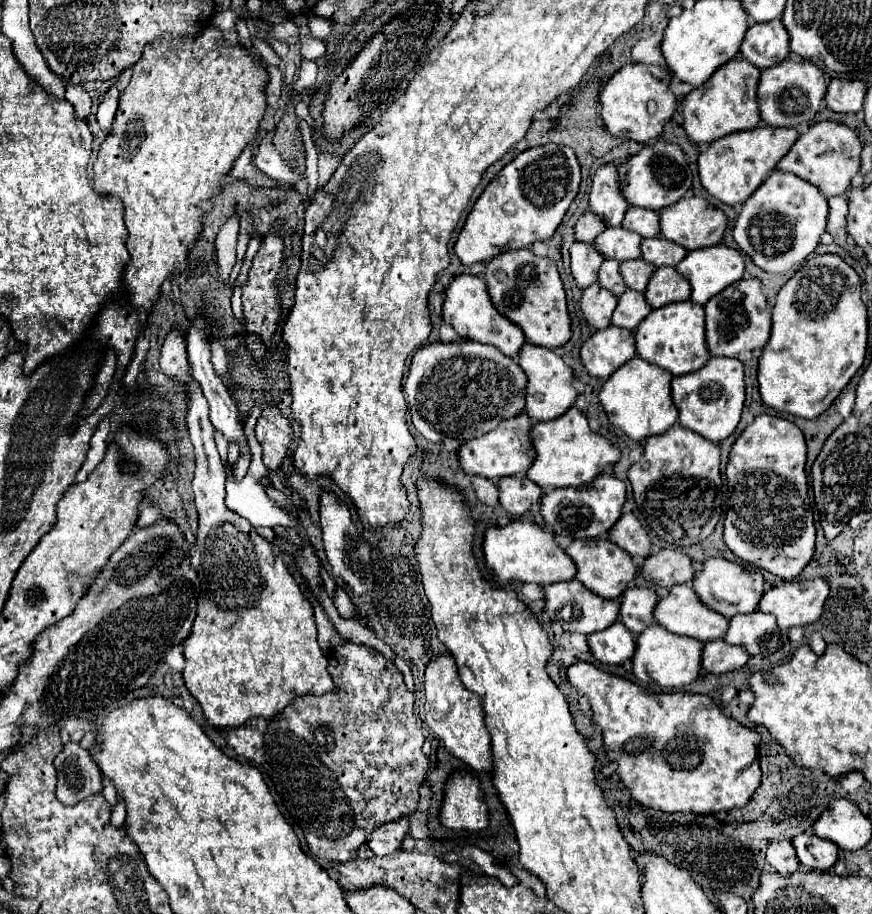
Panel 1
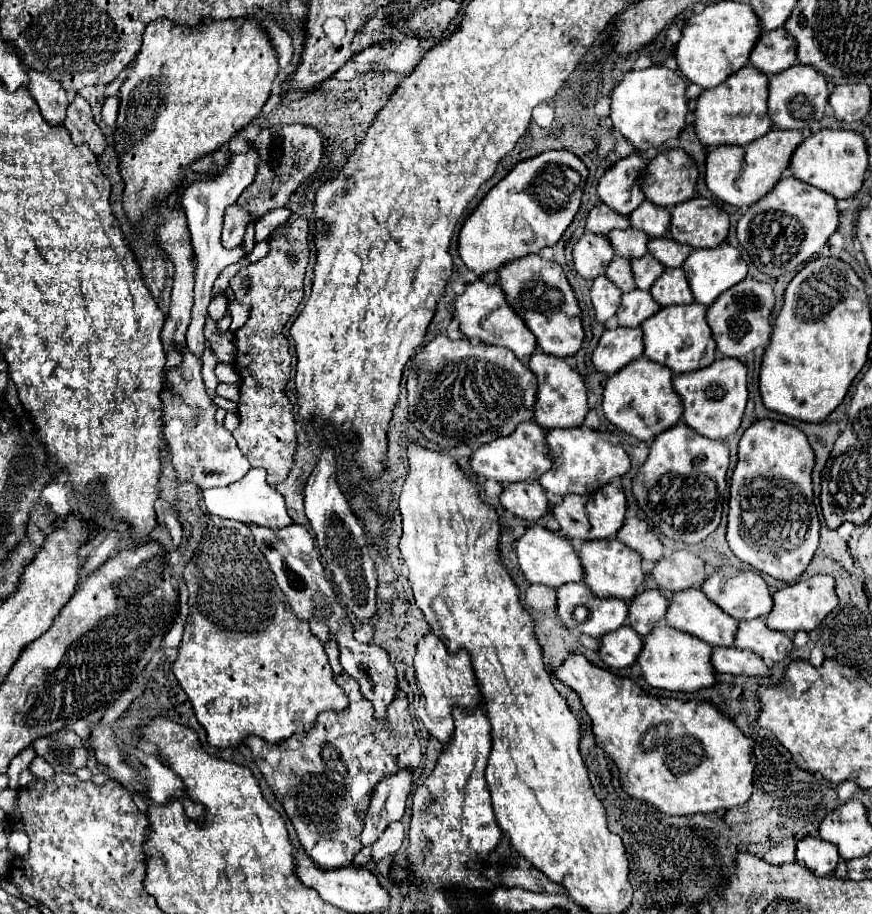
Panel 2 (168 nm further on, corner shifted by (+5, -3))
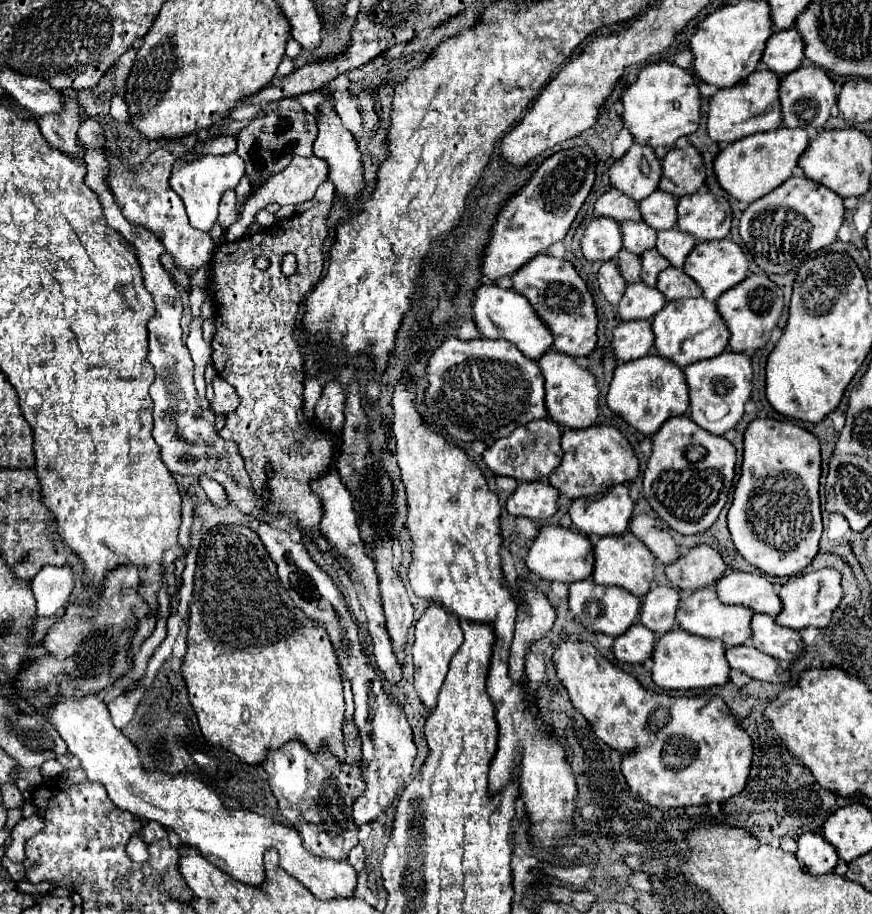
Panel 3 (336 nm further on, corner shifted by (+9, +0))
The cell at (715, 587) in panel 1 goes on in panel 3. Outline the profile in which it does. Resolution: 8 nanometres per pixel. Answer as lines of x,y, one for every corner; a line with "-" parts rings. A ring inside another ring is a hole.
726,572
716,580
716,594
724,604
746,606
752,612
776,616
782,608
772,582
766,576
750,572

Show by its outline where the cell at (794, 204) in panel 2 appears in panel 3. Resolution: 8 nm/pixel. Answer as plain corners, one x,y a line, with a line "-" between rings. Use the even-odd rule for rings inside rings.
790,176
770,194
752,202
740,216
740,236
766,274
786,274
798,270
814,252
830,246
844,222
844,204
830,188
808,180
806,176

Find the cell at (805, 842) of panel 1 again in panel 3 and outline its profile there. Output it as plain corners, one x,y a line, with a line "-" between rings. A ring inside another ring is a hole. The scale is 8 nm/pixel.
804,832
798,838
796,858
814,876
828,874
838,864
838,854
834,846
826,842
818,832

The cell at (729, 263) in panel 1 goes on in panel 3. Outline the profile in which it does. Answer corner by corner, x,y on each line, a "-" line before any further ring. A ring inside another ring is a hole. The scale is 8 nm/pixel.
718,240
718,242
700,242
694,246
694,250
688,254
686,264
684,264
684,272
702,288
704,298
706,300
718,300
718,296
722,292
726,292
728,288
736,286
738,282
742,282
746,278
746,270
748,270
748,260
742,252
742,248
738,244
734,244
732,240

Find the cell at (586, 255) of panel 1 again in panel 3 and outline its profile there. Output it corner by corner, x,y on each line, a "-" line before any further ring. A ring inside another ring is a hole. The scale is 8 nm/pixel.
594,218
582,238
582,258
588,262
608,262
622,248
620,226
610,218

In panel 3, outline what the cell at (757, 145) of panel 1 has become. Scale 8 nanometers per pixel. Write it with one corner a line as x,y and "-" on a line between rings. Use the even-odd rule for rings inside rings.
776,128
770,132
752,134
748,138
742,138
738,142
732,142
724,146
718,156
714,158
714,172
716,180
732,198
738,202
754,202
774,188
778,188
782,182
786,182
792,174
792,168
796,166
800,154
808,146
808,134
802,128

